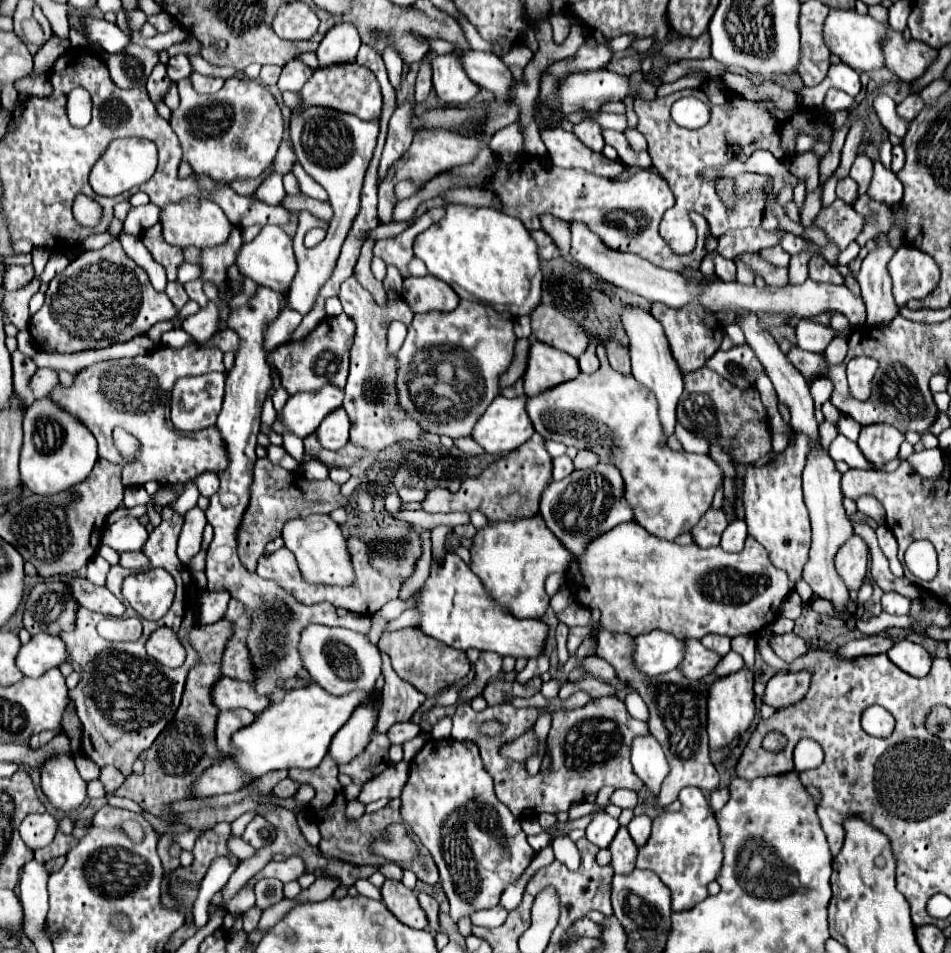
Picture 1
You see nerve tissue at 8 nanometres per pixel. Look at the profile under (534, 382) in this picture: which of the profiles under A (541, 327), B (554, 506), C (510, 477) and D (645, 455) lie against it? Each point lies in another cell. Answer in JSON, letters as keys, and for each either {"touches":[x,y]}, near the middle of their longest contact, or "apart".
{"A":{"touches":[554,347]},"B":"apart","C":"apart","D":{"touches":[556,386]}}

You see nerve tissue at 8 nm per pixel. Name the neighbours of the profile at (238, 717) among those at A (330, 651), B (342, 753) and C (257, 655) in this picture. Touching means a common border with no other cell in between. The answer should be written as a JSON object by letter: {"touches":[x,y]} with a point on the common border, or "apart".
{"A":"apart","B":"apart","C":"apart"}

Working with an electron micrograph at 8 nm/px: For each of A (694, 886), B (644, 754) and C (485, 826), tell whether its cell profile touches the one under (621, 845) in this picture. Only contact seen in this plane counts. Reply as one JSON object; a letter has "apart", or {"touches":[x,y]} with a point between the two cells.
{"A":{"touches":[636,857]},"B":"apart","C":"apart"}

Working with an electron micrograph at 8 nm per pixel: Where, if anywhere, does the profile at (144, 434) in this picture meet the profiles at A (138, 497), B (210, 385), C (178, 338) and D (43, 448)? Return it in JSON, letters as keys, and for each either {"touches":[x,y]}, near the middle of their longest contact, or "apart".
{"A":{"touches":[133,486]},"B":{"touches":[169,402]},"C":{"touches":[175,347]},"D":{"touches":[80,421]}}

